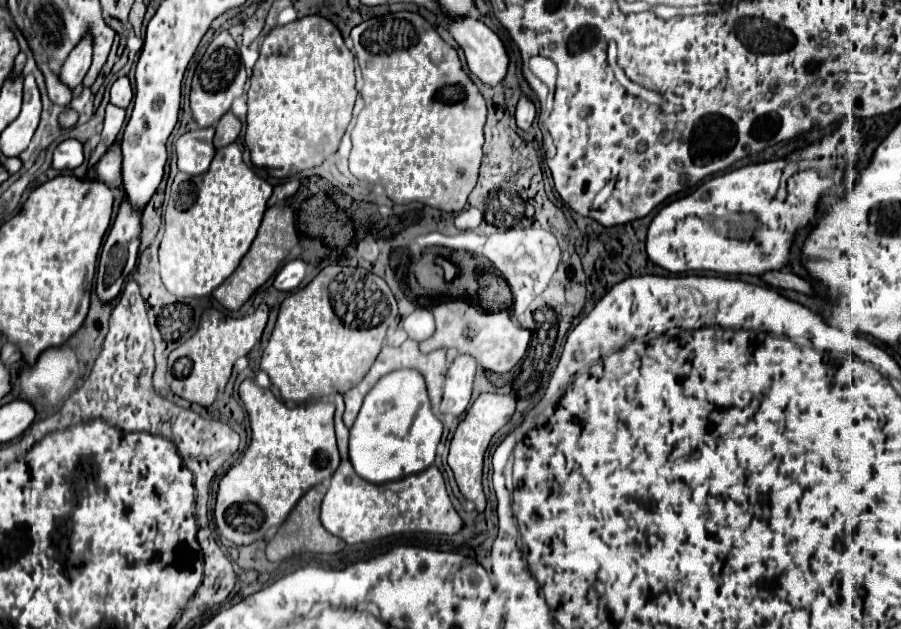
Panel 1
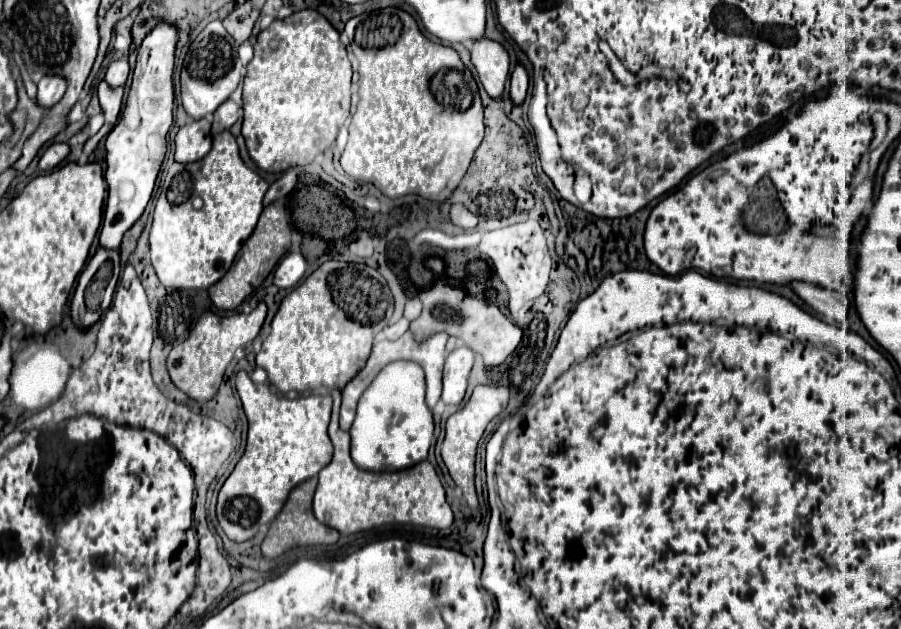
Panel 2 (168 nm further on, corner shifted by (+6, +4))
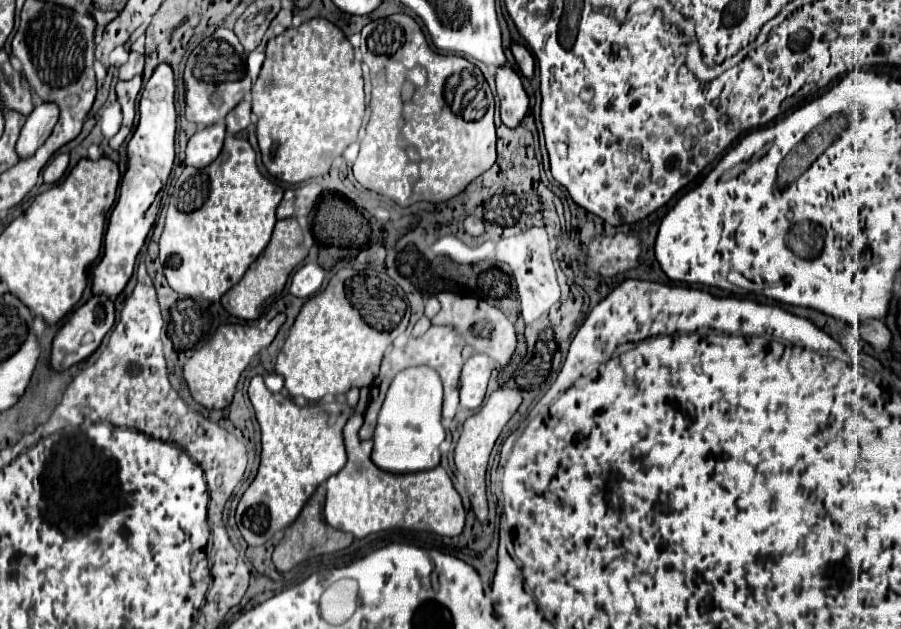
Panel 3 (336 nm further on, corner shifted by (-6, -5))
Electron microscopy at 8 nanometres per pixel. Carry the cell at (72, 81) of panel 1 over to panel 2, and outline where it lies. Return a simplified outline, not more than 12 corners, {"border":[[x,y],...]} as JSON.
{"border":[[44,76],[36,102],[50,108],[66,92],[64,76]]}

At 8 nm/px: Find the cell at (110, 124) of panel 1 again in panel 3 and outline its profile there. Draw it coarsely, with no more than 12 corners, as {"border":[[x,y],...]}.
{"border":[[142,75],[118,81],[116,93],[124,121],[110,139],[112,149],[120,149],[132,131],[136,97],[142,89]]}

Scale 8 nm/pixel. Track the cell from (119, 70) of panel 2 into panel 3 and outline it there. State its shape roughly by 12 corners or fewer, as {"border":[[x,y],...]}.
{"border":[[130,51],[120,79],[132,79],[144,69],[144,55]]}

